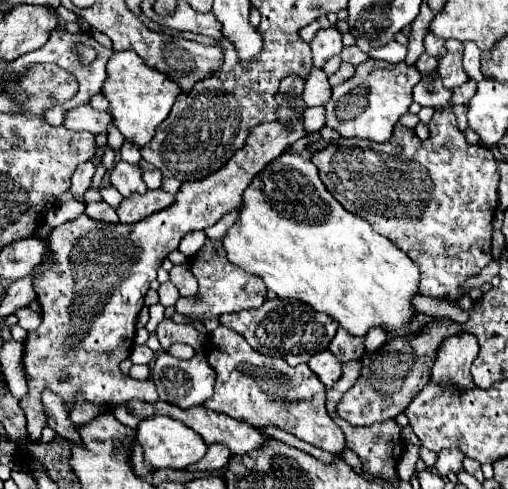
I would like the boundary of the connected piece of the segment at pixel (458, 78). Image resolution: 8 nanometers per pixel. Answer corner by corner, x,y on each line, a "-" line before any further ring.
447,52
439,60
437,70
439,70
439,76
443,80
443,86
449,90
453,90
469,80
465,70
463,70
463,52

